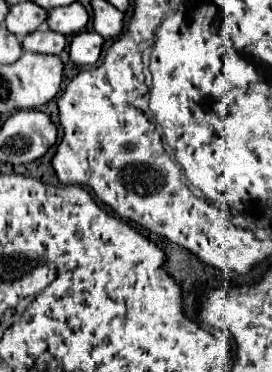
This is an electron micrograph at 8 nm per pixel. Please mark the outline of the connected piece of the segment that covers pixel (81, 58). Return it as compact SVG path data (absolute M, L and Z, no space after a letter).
M82 31L70 41L70 59L78 65L96 65L104 39L94 31Z

